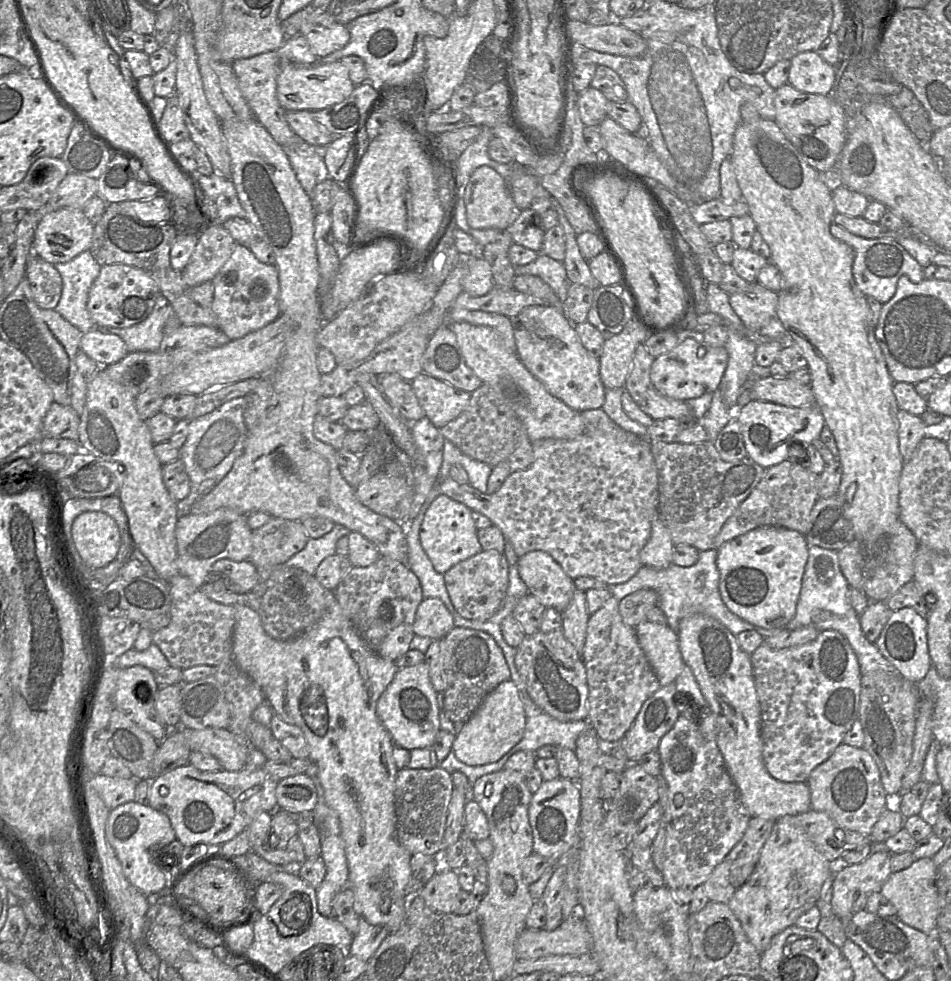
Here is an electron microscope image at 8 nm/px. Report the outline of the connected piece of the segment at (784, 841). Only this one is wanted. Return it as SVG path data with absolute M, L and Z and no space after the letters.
M786 815L779 818L765 842L758 863L749 879L735 892L728 902L729 908L740 921L750 942L758 951L764 953L771 940L806 911L816 906L821 897L825 882L833 878L831 861L821 854L808 838L805 829L797 825L795 816Z

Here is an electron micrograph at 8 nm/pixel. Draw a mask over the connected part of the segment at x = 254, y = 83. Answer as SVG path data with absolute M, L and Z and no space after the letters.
M277 51L262 52L260 54L234 60L231 64L237 77L239 88L255 118L283 147L293 146L304 141L289 126L286 120L286 111L277 98L277 76L282 59Z

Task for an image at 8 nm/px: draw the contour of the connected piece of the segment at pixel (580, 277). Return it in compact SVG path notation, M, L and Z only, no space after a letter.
M554 200L554 208L558 213L558 225L562 226L565 230L565 257L562 263L565 267L568 281L570 283L581 284L594 291L600 284L593 277L588 261L580 253L575 232L556 200Z

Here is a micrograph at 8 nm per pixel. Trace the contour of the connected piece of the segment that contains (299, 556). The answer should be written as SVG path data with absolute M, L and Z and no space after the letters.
M335 524L334 528L322 537L308 539L306 546L294 554L285 565L300 568L310 575L315 575L322 560L336 554L338 540L349 535L350 532L345 526Z

